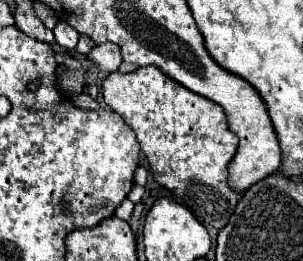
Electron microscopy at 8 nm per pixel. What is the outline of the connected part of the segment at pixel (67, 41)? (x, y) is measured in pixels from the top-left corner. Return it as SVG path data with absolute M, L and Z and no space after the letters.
M59 21L59 23L55 25L53 33L55 33L55 41L57 41L61 47L65 47L65 49L75 49L77 39L79 39L79 33L77 33L71 25Z

